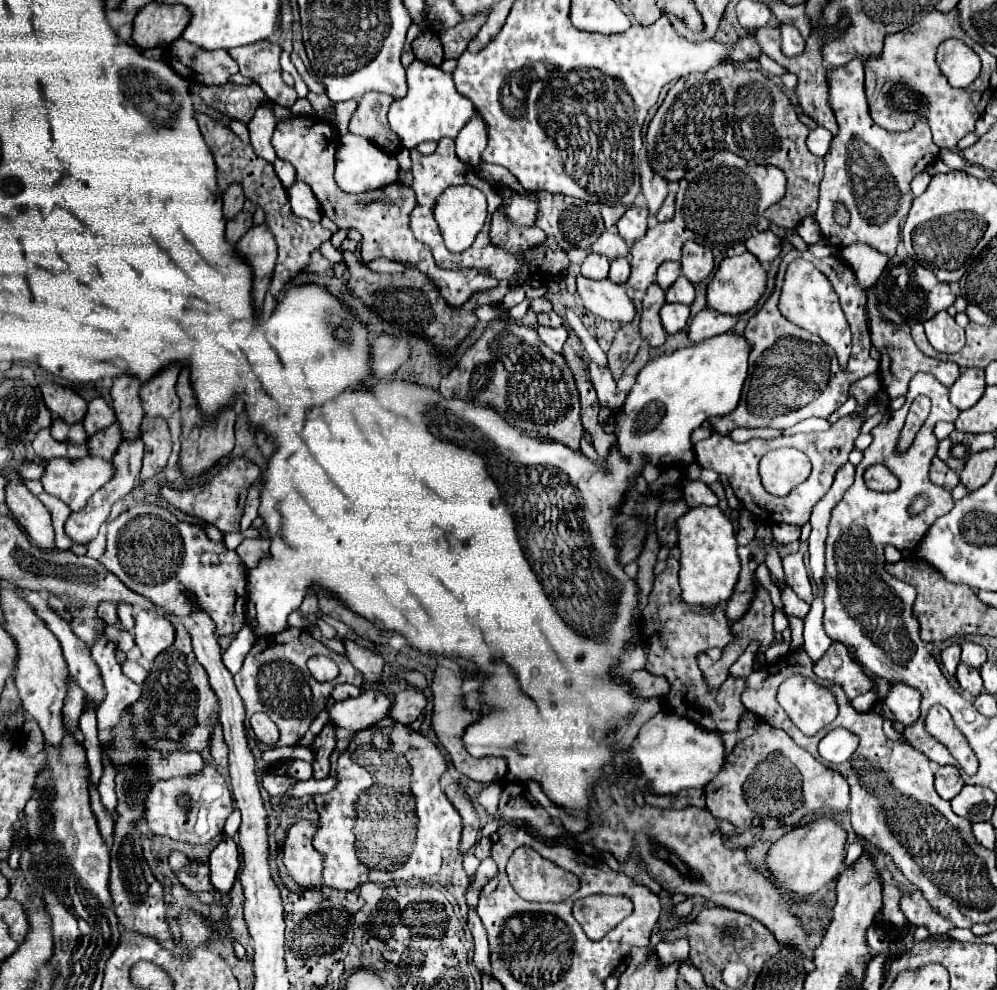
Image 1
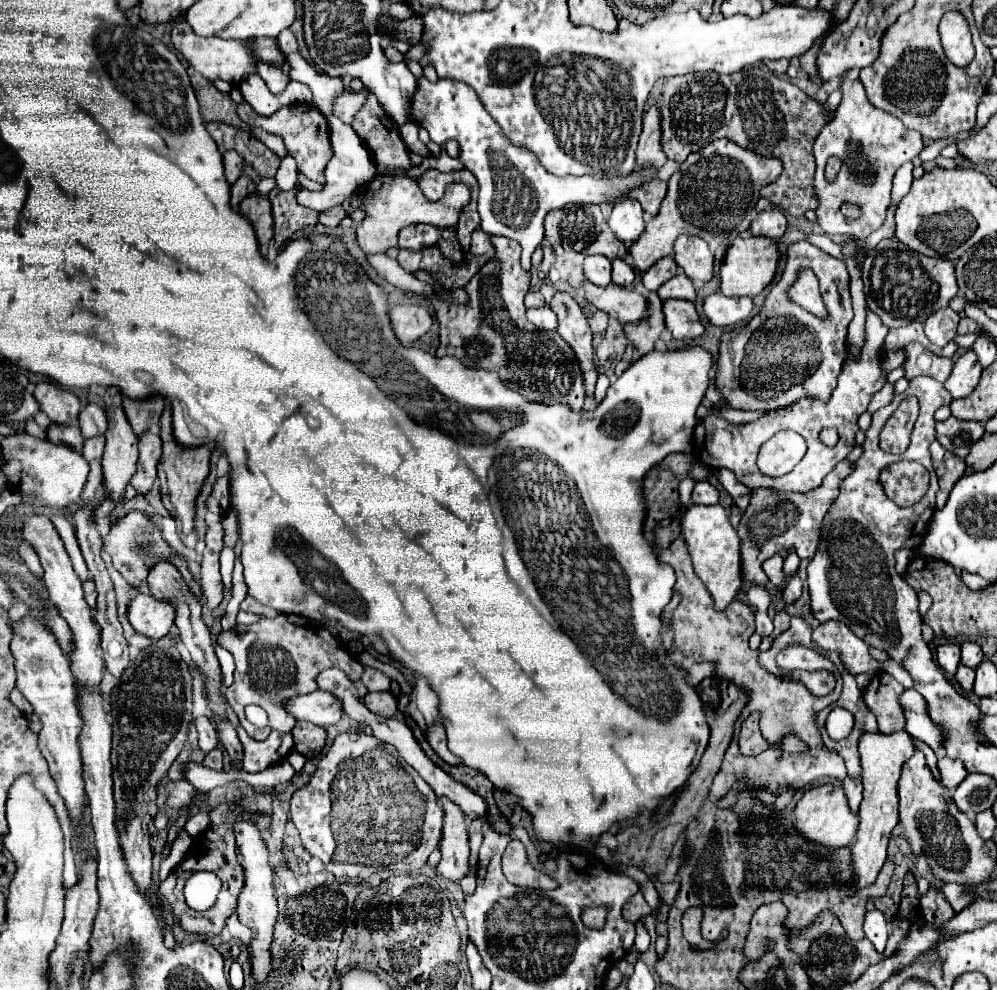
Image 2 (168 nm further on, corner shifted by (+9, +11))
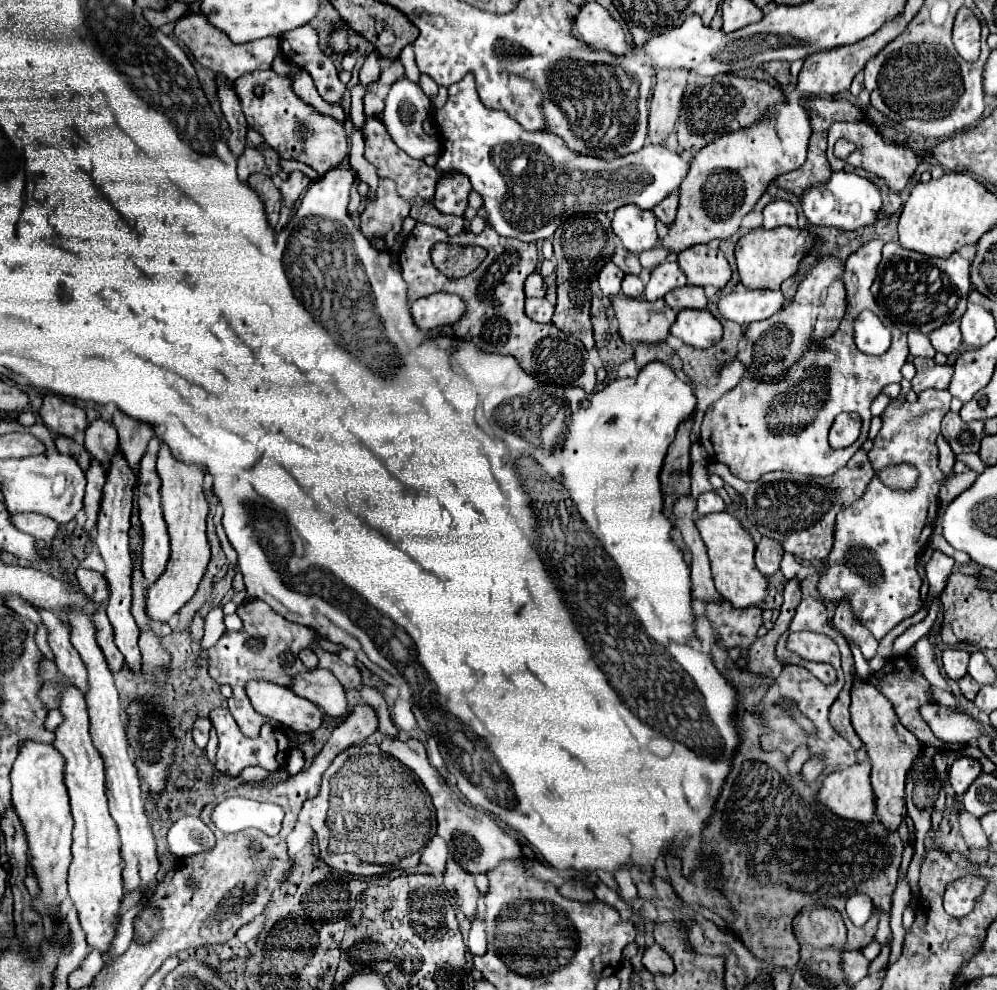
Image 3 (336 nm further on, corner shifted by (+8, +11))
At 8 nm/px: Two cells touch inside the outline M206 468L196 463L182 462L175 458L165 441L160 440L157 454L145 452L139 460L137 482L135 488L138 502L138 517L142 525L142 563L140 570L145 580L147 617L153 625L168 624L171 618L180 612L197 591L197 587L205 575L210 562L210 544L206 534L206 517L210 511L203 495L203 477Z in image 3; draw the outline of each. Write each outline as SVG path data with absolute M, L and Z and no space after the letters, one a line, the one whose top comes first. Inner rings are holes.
M160 440L156 469L161 481L162 511L168 537L170 537L171 557L165 573L162 573L159 580L145 585L145 611L153 625L156 626L158 623L157 626L161 626L168 624L171 618L188 603L206 573L211 552L205 521L210 508L203 495L205 467L177 460L165 441Z
M145 452L139 460L137 482L135 488L138 502L138 517L142 525L142 563L140 570L143 574L145 585L152 584L159 580L162 573L167 569L167 563L171 557L170 537L168 537L167 527L163 518L160 487L161 481L156 469L157 454Z

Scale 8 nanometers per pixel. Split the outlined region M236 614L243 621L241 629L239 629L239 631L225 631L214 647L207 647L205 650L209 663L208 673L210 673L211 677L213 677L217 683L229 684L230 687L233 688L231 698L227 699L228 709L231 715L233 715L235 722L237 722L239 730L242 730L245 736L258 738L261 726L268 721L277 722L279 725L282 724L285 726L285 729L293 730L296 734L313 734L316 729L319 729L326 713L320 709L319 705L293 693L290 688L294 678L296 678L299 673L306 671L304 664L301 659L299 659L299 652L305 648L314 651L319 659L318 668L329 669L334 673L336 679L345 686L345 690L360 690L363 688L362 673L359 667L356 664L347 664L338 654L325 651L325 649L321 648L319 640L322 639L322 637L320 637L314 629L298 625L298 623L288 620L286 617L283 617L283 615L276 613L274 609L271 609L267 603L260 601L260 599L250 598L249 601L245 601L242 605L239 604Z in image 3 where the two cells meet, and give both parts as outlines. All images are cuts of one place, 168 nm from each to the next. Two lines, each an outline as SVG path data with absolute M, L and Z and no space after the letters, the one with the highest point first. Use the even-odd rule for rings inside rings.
M250 598L242 605L239 604L236 614L243 621L241 629L225 631L214 647L207 647L205 650L209 663L208 673L217 683L229 684L233 688L231 698L227 699L228 709L237 722L239 730L242 730L245 736L258 738L261 726L269 721L268 717L260 715L253 708L246 691L247 684L254 680L263 680L290 688L294 678L299 673L306 671L304 664L299 659L299 652L305 648L314 651L319 659L318 668L329 669L334 673L336 679L345 686L345 690L363 688L362 673L359 667L356 664L347 664L338 654L321 648L319 640L322 637L314 629L288 620L260 599Z
M254 680L247 684L246 691L257 713L296 734L313 734L326 716L319 705L293 693L291 688Z

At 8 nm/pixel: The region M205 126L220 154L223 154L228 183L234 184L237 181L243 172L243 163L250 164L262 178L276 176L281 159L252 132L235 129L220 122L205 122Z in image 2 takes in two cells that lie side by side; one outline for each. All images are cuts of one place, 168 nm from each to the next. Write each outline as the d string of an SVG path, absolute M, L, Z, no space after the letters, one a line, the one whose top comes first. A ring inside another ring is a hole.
M205 122L205 126L216 142L220 154L234 150L242 156L243 162L250 164L262 178L276 176L281 159L252 132L235 129L220 122Z
M234 150L223 153L223 165L228 183L234 184L243 172L243 158Z

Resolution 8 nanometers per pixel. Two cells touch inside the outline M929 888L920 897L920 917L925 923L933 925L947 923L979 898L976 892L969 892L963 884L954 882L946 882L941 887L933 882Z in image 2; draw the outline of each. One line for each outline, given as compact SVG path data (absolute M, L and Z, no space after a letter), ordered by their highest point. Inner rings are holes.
M933 882L929 888L928 892L920 897L920 917L925 923L941 926L955 917L957 913L944 897L941 887Z
M946 882L941 886L941 891L957 914L979 898L976 892L969 892L964 889L963 884L955 884L954 882Z

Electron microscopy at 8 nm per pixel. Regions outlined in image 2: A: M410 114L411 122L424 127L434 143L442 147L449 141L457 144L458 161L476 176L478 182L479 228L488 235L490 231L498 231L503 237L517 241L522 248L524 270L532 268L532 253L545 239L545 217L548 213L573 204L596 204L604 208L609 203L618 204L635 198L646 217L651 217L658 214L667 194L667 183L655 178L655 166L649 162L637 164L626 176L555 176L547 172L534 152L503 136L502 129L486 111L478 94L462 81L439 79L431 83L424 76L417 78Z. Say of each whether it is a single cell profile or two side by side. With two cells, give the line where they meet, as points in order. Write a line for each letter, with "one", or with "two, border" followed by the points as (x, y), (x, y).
A: two, border (655, 178), (635, 188), (628, 195), (629, 197)

